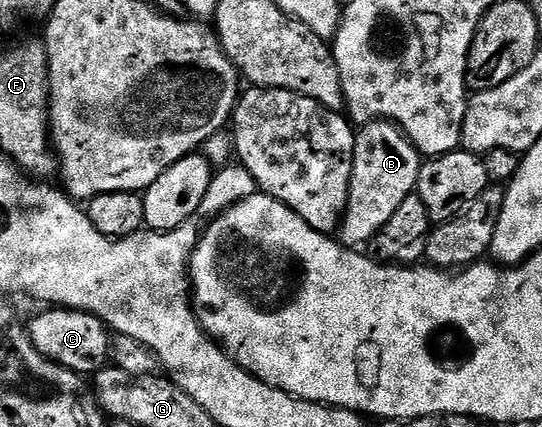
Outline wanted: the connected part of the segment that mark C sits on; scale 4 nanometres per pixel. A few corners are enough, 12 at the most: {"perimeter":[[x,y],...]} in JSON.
{"perimeter":[[86,310],[27,322],[44,358],[82,376],[111,362],[111,331]]}

